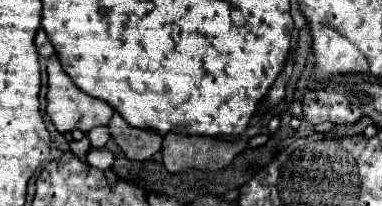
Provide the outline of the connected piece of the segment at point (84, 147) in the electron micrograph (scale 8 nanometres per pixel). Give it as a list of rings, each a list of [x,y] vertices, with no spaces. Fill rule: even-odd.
[[[87,135],[80,141],[72,141],[70,144],[70,151],[79,156],[83,162],[86,161],[87,154],[89,152],[90,143]]]

